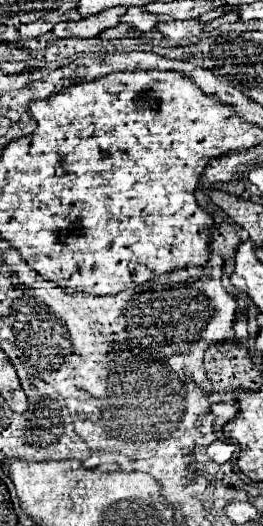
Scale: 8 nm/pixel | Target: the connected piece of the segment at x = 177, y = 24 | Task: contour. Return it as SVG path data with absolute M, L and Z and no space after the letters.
M221 16L217 20L213 20L211 24L203 24L197 20L175 20L175 22L161 22L157 24L157 30L165 36L165 38L189 38L189 36L197 36L203 30L211 30L217 28L221 24L227 22L227 16Z

